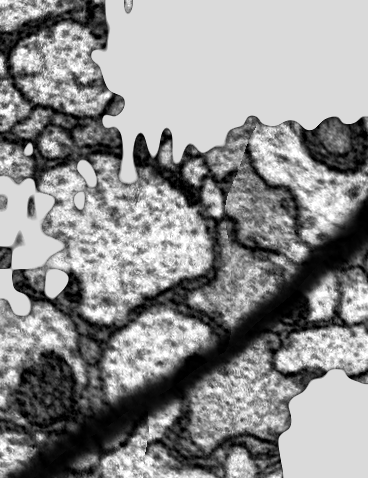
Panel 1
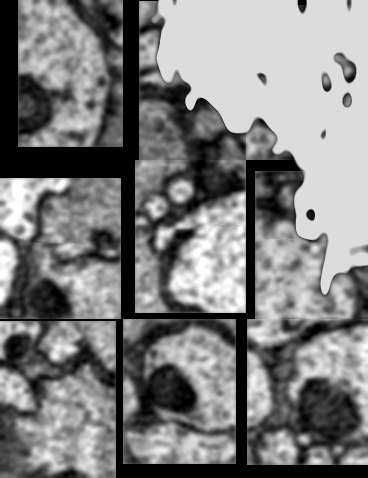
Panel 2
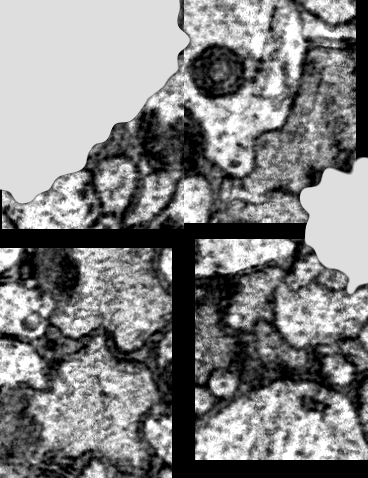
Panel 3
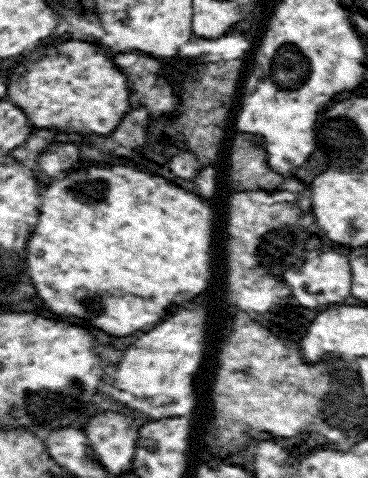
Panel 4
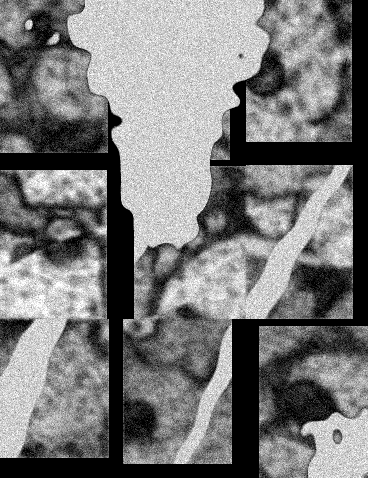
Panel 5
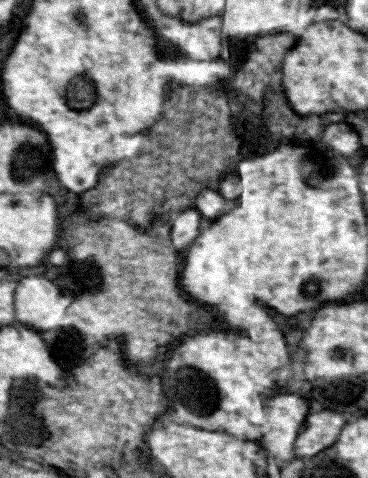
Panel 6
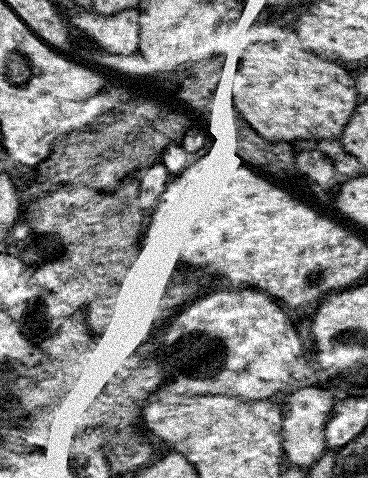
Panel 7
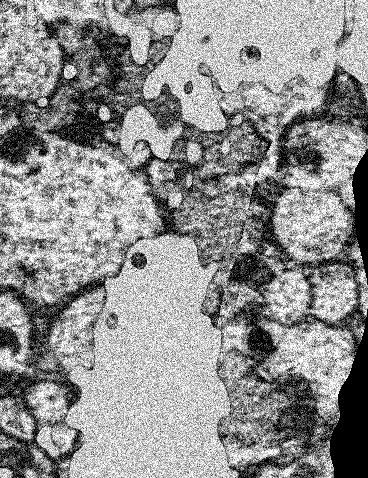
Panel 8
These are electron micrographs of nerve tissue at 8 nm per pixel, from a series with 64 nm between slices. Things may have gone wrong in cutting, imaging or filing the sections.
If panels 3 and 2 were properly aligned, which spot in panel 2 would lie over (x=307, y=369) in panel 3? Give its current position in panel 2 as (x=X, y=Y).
(x=264, y=197)

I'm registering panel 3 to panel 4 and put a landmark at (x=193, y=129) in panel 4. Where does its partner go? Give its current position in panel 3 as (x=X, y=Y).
(x=209, y=351)

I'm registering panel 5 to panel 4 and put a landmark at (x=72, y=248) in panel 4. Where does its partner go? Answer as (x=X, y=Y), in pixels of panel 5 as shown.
(x=65, y=302)

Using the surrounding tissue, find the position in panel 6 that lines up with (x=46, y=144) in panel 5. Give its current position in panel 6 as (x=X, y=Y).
(x=316, y=400)

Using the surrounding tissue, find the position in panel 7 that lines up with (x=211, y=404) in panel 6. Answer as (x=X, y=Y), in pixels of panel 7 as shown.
(x=218, y=364)

